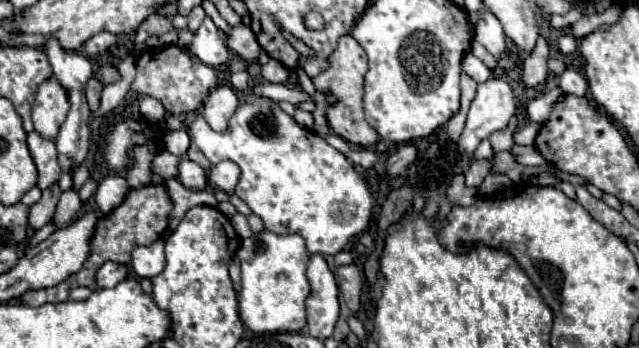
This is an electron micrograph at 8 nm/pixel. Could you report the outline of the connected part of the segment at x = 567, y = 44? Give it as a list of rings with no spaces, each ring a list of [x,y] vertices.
[[[562,33],[562,35],[558,35],[556,45],[558,45],[558,49],[560,49],[562,53],[574,53],[574,51],[576,51],[576,47],[578,47],[578,41],[576,41],[572,35]]]

